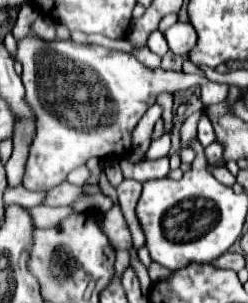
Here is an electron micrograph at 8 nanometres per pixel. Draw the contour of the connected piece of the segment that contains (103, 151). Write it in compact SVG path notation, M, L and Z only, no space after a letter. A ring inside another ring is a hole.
M27 35L17 41L17 61L23 65L23 85L27 89L27 101L31 103L37 117L37 135L31 143L23 187L29 191L47 191L61 181L65 181L67 173L79 165L83 165L89 157L107 157L111 153L125 155L131 149L131 131L143 117L143 113L155 103L155 97L161 91L177 93L181 89L199 85L203 105L212 105L223 101L228 95L227 84L210 81L196 74L175 73L163 69L147 69L141 65L131 53L107 49L101 45L83 45L75 41L45 41L37 35Z

